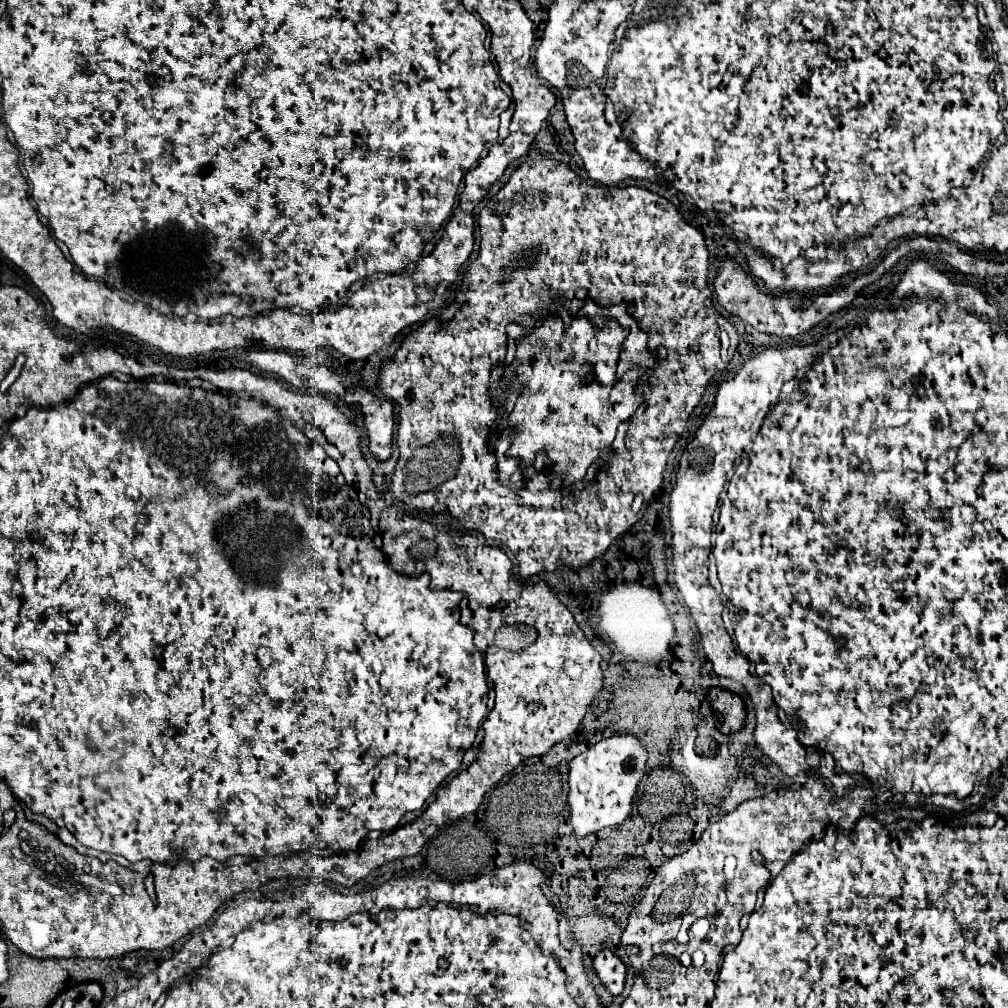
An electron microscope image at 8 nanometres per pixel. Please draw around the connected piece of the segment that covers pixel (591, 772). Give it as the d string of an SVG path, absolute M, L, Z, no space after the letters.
M610 736L570 762L570 820L576 836L598 832L606 826L622 824L632 814L632 802L640 778L646 772L648 750L632 736Z

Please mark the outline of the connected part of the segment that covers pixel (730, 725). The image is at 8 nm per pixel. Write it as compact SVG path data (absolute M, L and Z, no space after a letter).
M712 688L708 692L708 698L712 702L716 726L722 734L734 734L744 728L746 706L738 694L730 690L722 690L722 688Z

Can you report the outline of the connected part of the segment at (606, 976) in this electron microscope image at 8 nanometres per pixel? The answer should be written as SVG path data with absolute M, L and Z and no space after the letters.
M602 950L598 952L596 960L594 960L594 968L598 978L604 982L604 986L618 996L624 990L624 982L626 982L626 964L612 954L610 950Z

